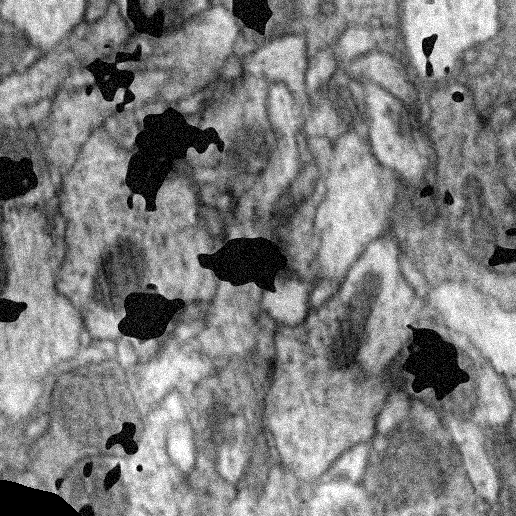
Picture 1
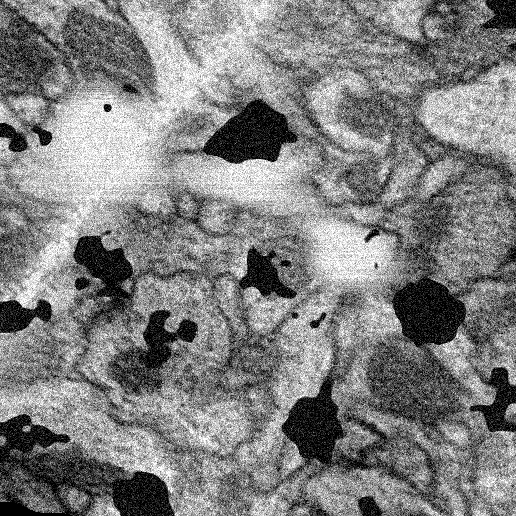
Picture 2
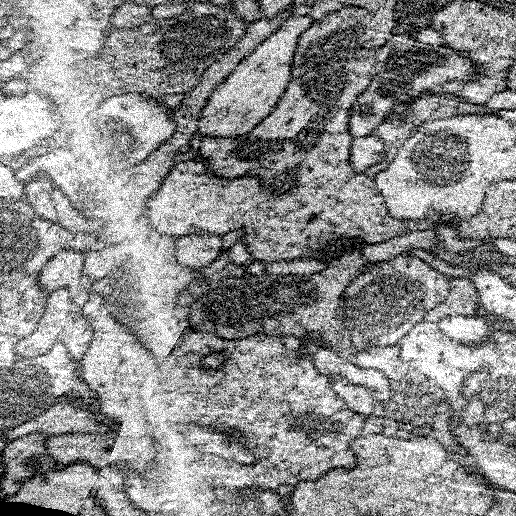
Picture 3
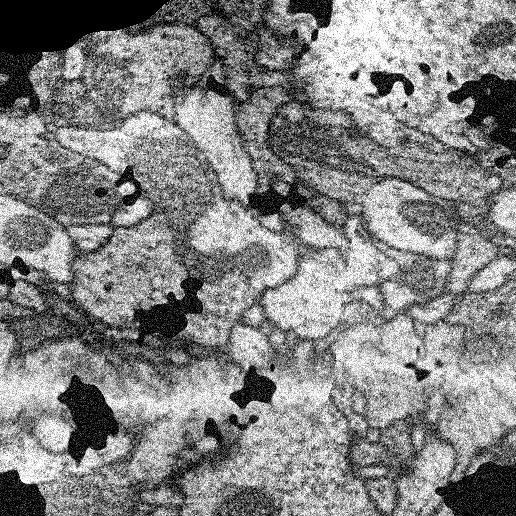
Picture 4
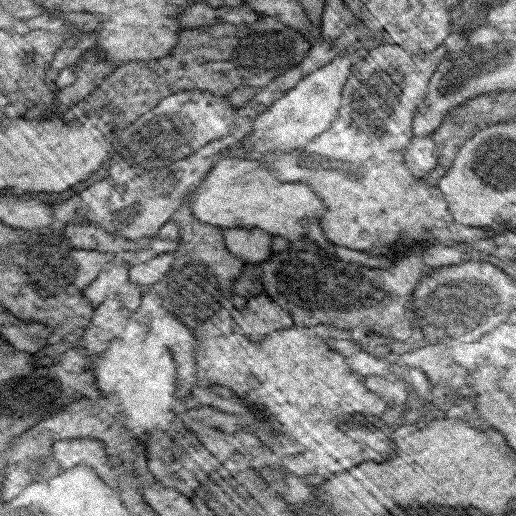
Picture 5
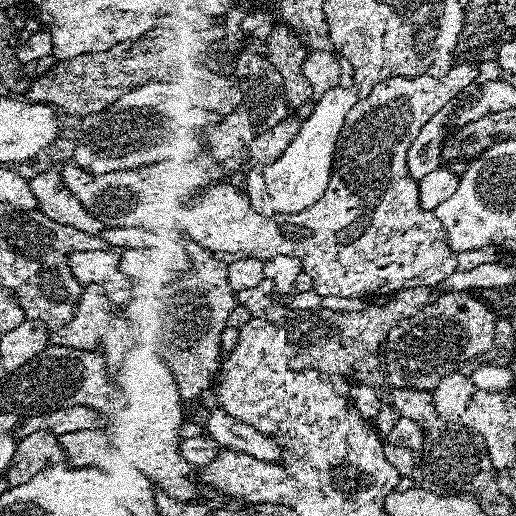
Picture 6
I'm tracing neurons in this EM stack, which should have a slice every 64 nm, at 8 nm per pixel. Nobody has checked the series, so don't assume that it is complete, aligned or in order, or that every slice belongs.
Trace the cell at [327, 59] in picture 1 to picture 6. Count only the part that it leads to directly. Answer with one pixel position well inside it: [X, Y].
[131, 238]

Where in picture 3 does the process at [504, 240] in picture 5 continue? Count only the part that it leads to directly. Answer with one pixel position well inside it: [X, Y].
[450, 242]

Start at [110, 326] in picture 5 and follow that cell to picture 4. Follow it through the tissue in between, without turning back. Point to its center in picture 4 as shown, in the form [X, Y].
[474, 418]

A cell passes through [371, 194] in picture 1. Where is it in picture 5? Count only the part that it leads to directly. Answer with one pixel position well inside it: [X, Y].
[238, 193]

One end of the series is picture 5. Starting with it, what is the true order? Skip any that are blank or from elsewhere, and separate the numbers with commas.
5, 3, 6, 2, 4, 1

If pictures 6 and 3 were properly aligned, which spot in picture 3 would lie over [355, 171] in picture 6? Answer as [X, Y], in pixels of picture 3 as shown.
[313, 82]

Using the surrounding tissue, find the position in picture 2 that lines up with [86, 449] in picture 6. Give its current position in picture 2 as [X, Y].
[348, 439]

